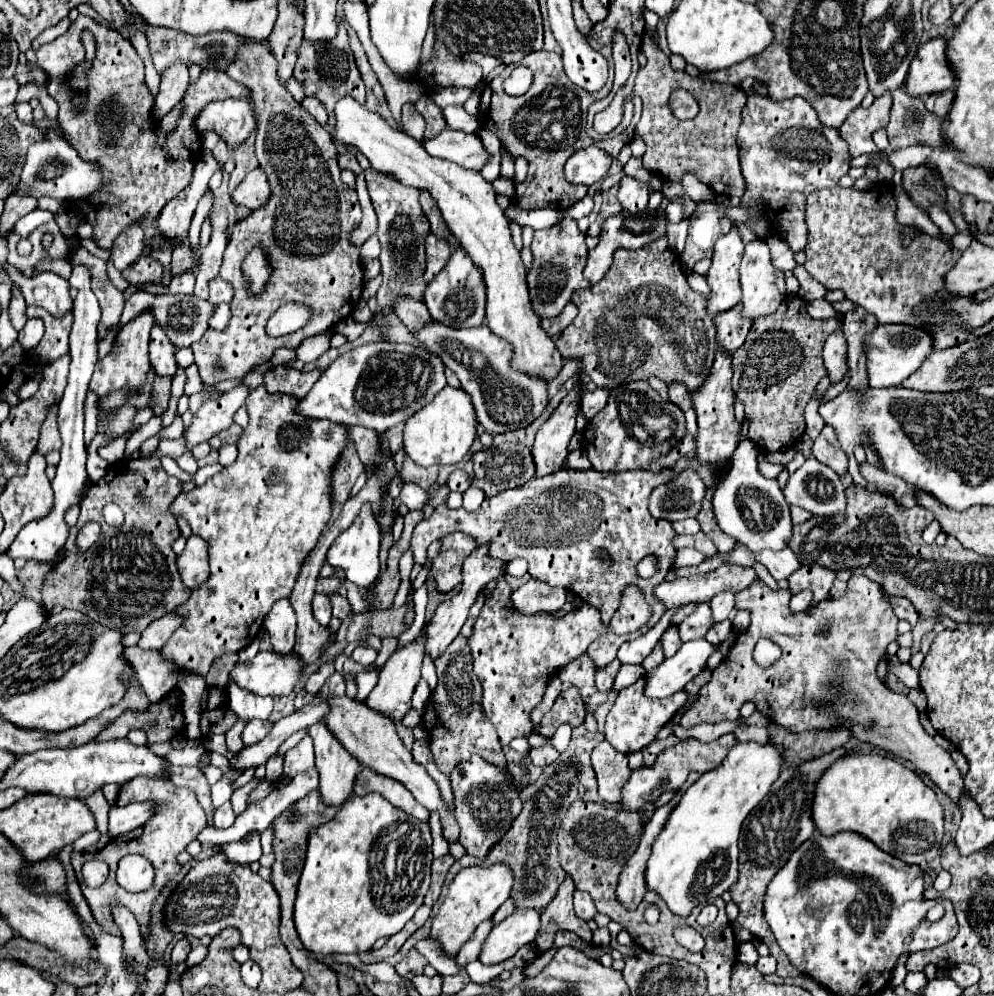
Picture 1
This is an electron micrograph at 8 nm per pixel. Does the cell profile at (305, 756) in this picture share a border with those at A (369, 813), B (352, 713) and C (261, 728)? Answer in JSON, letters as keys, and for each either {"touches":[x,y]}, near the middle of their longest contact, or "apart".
{"A":"apart","B":"apart","C":"apart"}

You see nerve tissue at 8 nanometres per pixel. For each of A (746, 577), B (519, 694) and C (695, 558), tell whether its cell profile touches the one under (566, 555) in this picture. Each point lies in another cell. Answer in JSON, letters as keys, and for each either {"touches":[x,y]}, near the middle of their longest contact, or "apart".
{"A":{"touches":[656,597]},"B":{"touches":[620,605]},"C":{"touches":[672,560]}}

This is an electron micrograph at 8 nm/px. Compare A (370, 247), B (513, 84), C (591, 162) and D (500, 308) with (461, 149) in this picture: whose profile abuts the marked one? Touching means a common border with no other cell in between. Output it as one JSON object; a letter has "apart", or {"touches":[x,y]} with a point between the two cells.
{"A":"apart","B":"apart","C":"apart","D":{"touches":[447,160]}}

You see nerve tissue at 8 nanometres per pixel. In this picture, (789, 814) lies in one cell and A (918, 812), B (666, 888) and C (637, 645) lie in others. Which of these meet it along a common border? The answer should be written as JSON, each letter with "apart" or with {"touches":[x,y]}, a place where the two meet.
{"A":{"touches":[813,790]},"B":{"touches":[742,825]},"C":"apart"}

